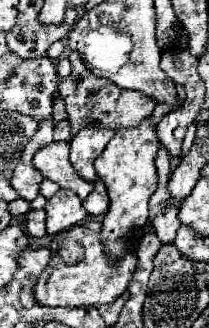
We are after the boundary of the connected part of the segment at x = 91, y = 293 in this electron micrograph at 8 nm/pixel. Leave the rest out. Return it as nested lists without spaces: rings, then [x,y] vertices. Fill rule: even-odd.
[[[85,220],[73,228],[57,234],[55,240],[51,242],[51,262],[43,270],[41,278],[35,284],[35,298],[45,306],[101,306],[101,304],[111,304],[117,296],[121,296],[127,290],[127,284],[129,284],[131,274],[133,274],[135,264],[137,264],[135,246],[129,246],[129,248],[131,250],[127,250],[123,258],[113,260],[103,248],[101,222],[97,222],[97,220]],[[65,240],[77,240],[85,250],[83,260],[77,262],[75,266],[65,264],[57,254],[59,244],[63,244]]]

